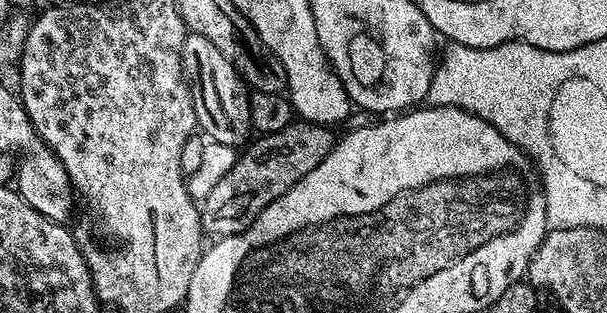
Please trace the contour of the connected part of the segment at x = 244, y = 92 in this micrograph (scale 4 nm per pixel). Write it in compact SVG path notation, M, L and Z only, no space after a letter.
M188 33L180 48L180 70L188 83L199 132L209 142L243 146L252 129L248 107L250 93L230 61L218 51L218 47L214 47L214 43L202 39L202 35L197 33Z

